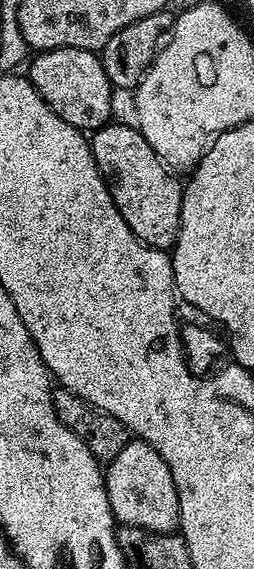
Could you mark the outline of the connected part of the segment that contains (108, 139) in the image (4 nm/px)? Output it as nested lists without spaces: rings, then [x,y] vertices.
[[[109,121],[91,135],[90,145],[96,167],[100,170],[104,183],[108,185],[110,196],[122,212],[122,220],[147,246],[171,251],[180,231],[180,209],[182,208],[182,182],[173,171],[165,166],[161,158],[146,144],[146,136],[135,125]]]

